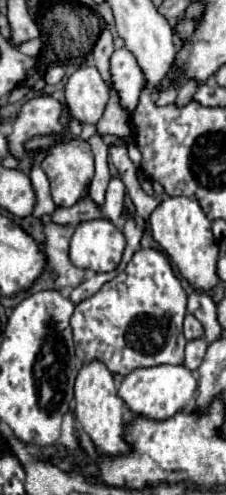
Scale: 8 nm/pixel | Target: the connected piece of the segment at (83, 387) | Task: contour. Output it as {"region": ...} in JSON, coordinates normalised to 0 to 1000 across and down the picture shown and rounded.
{"region":[[[403,729],[358,741],[332,774],[332,838],[358,867],[403,883],[420,907],[482,923],[571,915],[571,895],[544,887],[553,846],[544,846],[544,810],[518,802],[518,782],[491,749],[447,729]]]}

